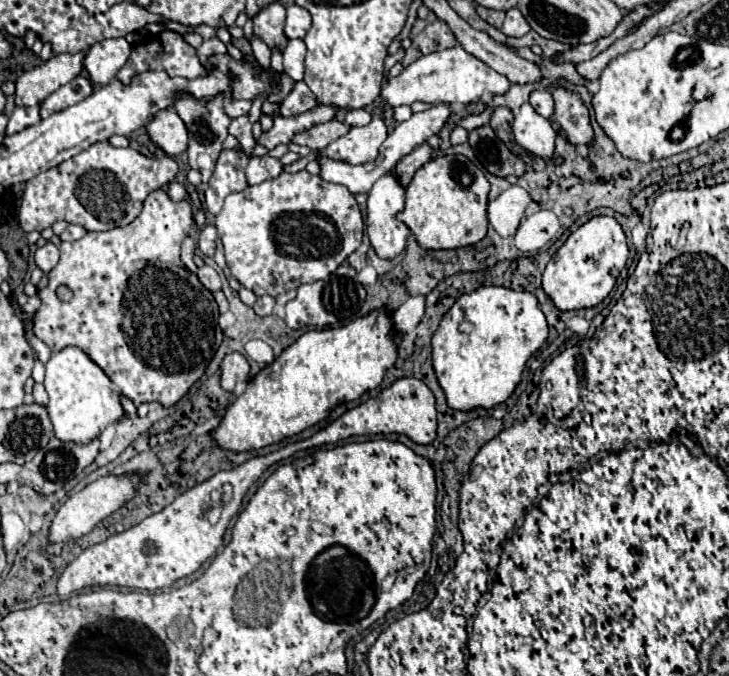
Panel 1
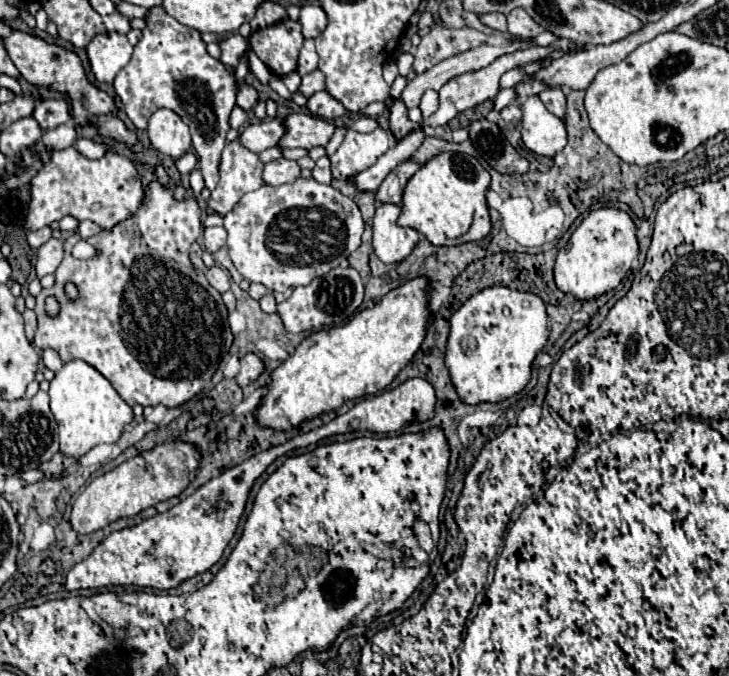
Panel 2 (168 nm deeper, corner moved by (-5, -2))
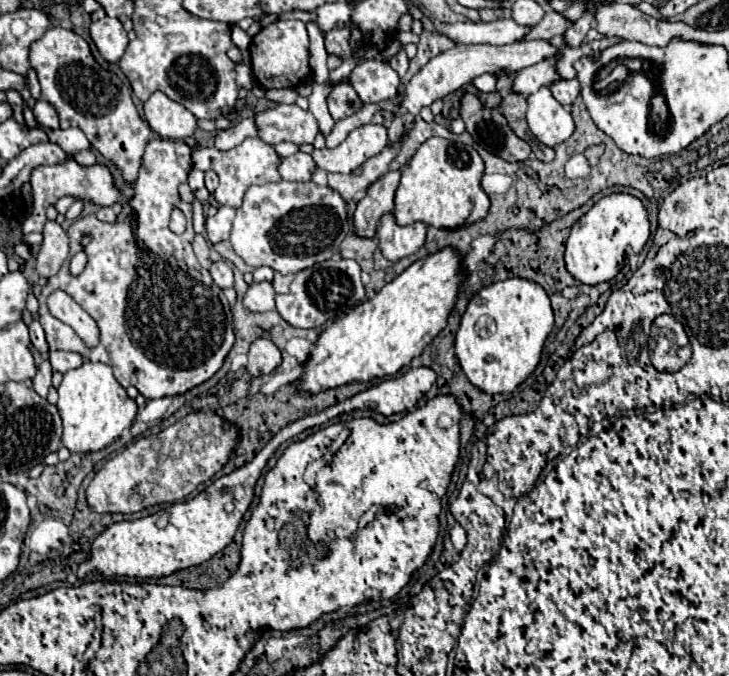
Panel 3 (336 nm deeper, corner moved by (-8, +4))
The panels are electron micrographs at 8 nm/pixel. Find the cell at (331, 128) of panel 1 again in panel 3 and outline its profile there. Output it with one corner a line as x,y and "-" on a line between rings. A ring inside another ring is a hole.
275,105
255,115
259,139
277,145
281,141
313,143
319,127
311,111
299,109
299,105

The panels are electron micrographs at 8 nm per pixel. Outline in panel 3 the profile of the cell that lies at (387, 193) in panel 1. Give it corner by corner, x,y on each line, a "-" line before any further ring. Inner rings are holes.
387,213
381,217
381,223
377,227
379,249
389,261
399,261
423,247
425,233
427,233
425,223
401,227
395,223
393,213

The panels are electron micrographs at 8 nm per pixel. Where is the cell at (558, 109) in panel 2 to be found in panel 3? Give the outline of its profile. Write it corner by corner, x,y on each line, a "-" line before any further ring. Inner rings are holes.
559,79
553,85
549,85
553,97
563,105
563,107
571,107
571,103
575,101
575,97
579,95
579,81
577,79

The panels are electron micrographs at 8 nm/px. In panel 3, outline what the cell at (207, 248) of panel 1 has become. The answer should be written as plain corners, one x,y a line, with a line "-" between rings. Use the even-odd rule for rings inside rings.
219,207
215,215
207,217
205,227
207,227
207,237
211,243
219,243
219,241
229,239
233,217
235,217
233,207

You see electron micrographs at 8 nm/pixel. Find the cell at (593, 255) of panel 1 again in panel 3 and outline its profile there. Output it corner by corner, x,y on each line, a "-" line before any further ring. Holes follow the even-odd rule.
611,193
599,199
573,227
567,239
565,263
567,271
587,283
597,285
613,279
623,265
627,253
639,253
651,235
651,223
641,199
629,193

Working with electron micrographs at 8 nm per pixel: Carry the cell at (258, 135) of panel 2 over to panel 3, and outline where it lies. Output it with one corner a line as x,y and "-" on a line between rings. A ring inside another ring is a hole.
253,117
241,119
239,123
233,123
229,129
219,131
215,137
215,147
221,151
229,151
239,143
243,143
247,137
257,137
257,127

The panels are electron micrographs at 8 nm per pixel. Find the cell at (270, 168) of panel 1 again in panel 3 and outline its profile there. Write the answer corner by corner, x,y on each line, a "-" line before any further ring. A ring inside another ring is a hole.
295,153
291,157
283,157
281,159
281,165
279,165
279,173
285,181
295,181
295,183
301,183
301,181
311,181
311,173
317,169
315,161
311,155
307,153

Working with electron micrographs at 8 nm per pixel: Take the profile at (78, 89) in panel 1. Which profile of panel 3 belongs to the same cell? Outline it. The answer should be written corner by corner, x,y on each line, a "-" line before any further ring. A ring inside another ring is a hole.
37,101
35,107
33,107
33,115
37,119
37,123
43,127
43,129
59,129
59,117
57,117
57,111
45,103
45,101

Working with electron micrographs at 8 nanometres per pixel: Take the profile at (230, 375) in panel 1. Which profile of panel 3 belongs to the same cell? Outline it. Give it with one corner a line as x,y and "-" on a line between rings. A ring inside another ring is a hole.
255,339
251,343
249,349
249,363
247,363
247,371
253,377
261,377
261,375
269,375
271,371
275,371
281,365
281,351
279,347
271,341
271,339

